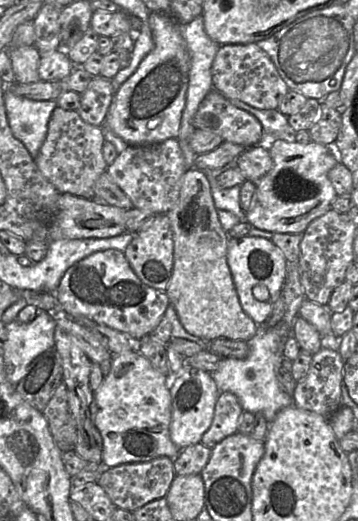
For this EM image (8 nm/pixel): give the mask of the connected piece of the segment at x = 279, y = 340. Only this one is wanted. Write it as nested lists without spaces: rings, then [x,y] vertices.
[[[283,321],[272,328],[258,325],[254,337],[246,341],[249,354],[245,359],[221,358],[217,369],[209,372],[220,392],[235,394],[245,412],[262,413],[269,424],[281,409],[293,404],[293,397],[284,391],[276,377],[276,369],[284,359],[284,343],[291,335]]]

